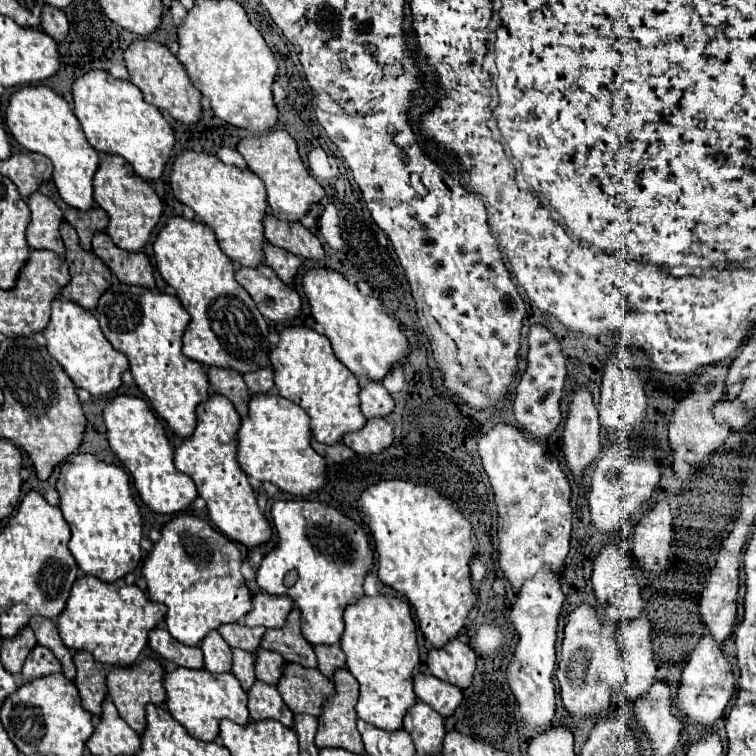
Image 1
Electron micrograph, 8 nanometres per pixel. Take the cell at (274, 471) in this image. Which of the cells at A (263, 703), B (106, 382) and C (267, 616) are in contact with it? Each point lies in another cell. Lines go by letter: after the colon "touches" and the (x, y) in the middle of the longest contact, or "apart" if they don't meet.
A: apart
B: apart
C: apart

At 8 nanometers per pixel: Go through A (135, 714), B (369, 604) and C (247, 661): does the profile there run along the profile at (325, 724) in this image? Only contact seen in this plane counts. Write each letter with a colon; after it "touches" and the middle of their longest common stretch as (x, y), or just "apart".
A: apart
B: touches (358, 689)
C: apart

